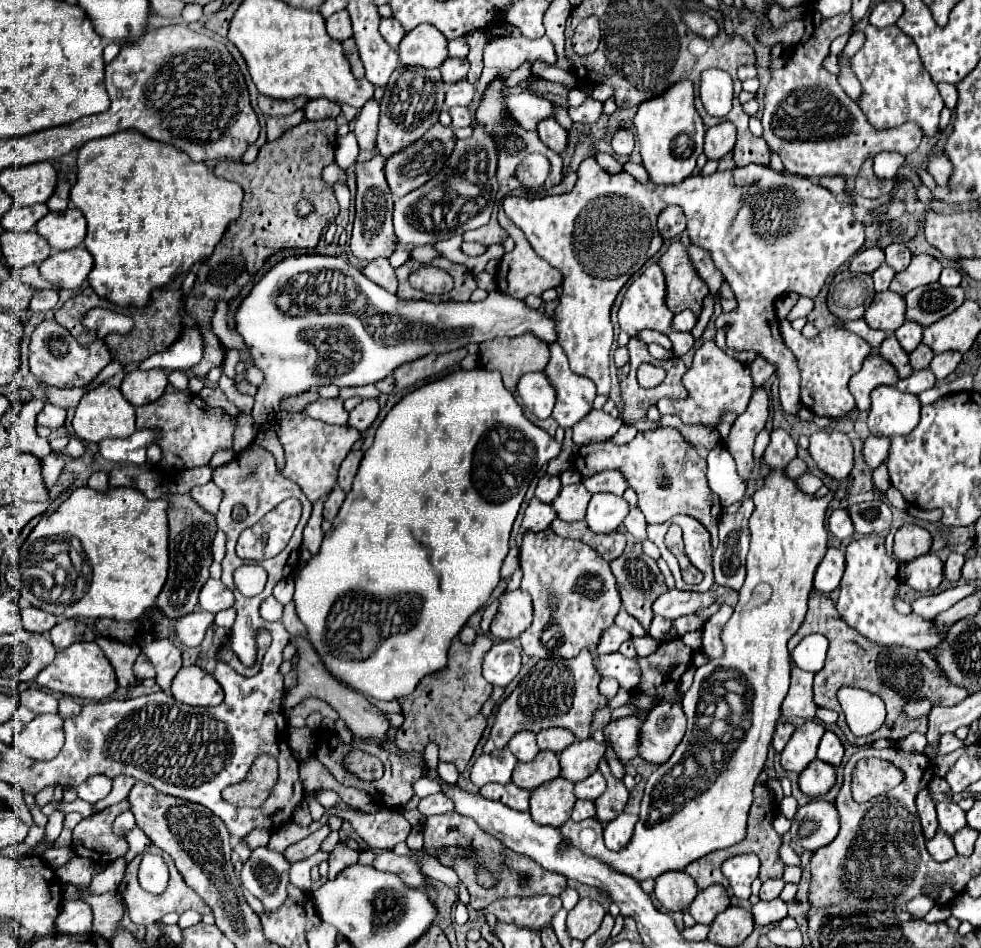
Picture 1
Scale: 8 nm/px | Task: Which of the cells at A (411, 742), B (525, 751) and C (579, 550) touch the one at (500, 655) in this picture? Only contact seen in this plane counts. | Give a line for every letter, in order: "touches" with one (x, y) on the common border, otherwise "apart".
A: touches (481, 667)
B: apart
C: touches (519, 648)

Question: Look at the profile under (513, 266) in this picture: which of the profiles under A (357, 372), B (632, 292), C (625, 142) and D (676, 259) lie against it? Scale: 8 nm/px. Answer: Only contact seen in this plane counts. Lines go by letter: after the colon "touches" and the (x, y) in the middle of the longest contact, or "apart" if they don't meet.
A: touches (509, 294)
B: apart
C: apart
D: apart

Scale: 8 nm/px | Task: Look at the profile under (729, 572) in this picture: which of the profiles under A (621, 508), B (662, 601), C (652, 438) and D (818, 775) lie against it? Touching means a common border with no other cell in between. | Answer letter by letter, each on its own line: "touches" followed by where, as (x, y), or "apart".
A: apart
B: touches (726, 588)
C: touches (717, 531)
D: apart

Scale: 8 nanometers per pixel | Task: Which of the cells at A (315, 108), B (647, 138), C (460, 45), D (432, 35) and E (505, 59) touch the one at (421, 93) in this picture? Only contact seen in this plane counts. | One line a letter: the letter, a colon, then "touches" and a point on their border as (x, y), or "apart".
A: apart
B: apart
C: apart
D: touches (418, 65)
E: apart

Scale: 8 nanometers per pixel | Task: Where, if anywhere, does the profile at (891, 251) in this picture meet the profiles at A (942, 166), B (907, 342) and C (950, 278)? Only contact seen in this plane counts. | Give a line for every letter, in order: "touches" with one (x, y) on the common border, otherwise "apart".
A: apart
B: apart
C: apart

